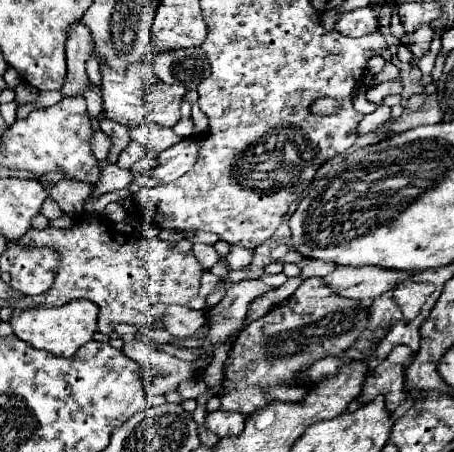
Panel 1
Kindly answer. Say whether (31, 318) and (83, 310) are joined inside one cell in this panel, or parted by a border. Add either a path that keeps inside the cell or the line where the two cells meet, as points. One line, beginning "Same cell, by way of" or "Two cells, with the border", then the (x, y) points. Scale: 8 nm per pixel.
Same cell, by way of (30, 316)

